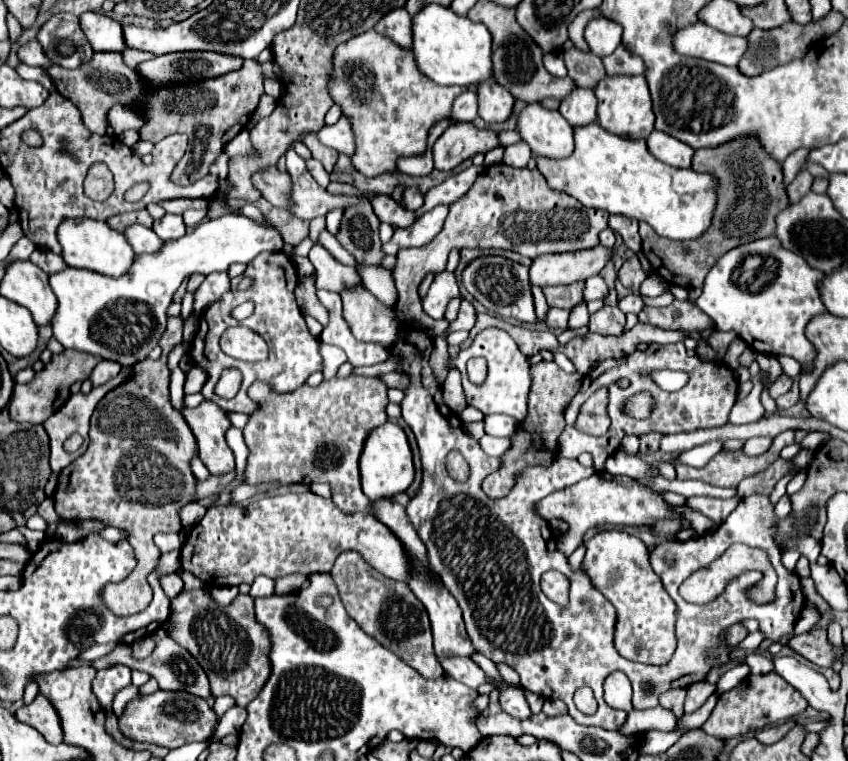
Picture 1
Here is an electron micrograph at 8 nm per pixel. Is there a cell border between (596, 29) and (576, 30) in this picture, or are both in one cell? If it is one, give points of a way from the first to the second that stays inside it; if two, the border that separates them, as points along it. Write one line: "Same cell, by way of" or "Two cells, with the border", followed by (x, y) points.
Two cells, with the border (589, 50), (588, 44), (584, 39), (584, 31), (586, 25), (588, 24), (588, 21), (590, 21), (590, 19), (595, 19), (596, 17), (601, 16)

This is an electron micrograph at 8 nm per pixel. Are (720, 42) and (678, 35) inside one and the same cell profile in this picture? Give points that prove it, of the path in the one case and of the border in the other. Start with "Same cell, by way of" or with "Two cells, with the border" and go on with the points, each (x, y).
Same cell, by way of (699, 39)

